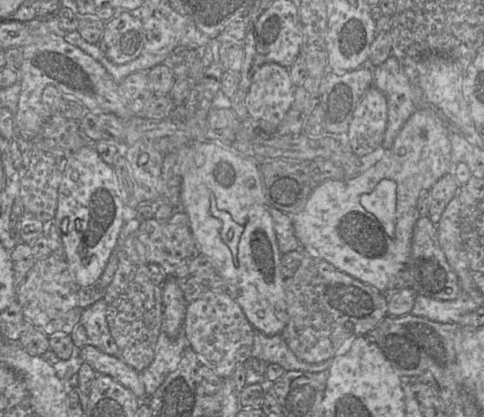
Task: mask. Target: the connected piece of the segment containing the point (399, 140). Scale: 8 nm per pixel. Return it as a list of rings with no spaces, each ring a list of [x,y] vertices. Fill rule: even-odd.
[[[433,106],[418,107],[400,129],[391,148],[385,151],[384,155],[376,164],[353,178],[326,180],[320,184],[316,184],[304,208],[295,216],[290,216],[292,217],[295,236],[299,241],[301,248],[330,263],[338,270],[352,276],[353,278],[372,286],[382,293],[387,293],[393,279],[408,266],[412,249],[413,231],[415,224],[420,217],[417,209],[417,203],[421,191],[429,190],[442,176],[451,171],[451,143],[449,139],[449,128],[445,120],[436,112]]]

